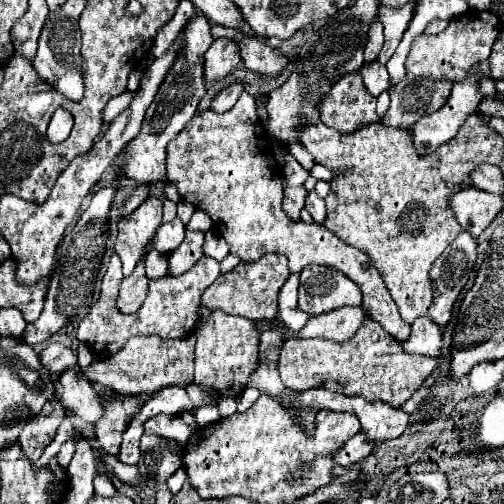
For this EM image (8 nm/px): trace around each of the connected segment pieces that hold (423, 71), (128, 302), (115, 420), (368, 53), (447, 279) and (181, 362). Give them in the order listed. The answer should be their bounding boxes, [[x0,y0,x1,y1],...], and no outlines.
[[406,11,498,81],[118,251,148,313],[96,397,128,455],[363,21,384,63],[430,233,478,325],[86,335,194,395]]

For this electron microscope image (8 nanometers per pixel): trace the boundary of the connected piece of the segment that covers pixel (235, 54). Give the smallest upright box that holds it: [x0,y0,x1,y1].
[204,39,240,81]

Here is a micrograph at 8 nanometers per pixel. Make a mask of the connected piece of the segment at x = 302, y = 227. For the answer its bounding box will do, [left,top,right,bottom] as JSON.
[166,93,410,343]

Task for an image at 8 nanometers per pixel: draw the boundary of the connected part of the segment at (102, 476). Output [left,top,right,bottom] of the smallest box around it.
[94,473,118,497]

